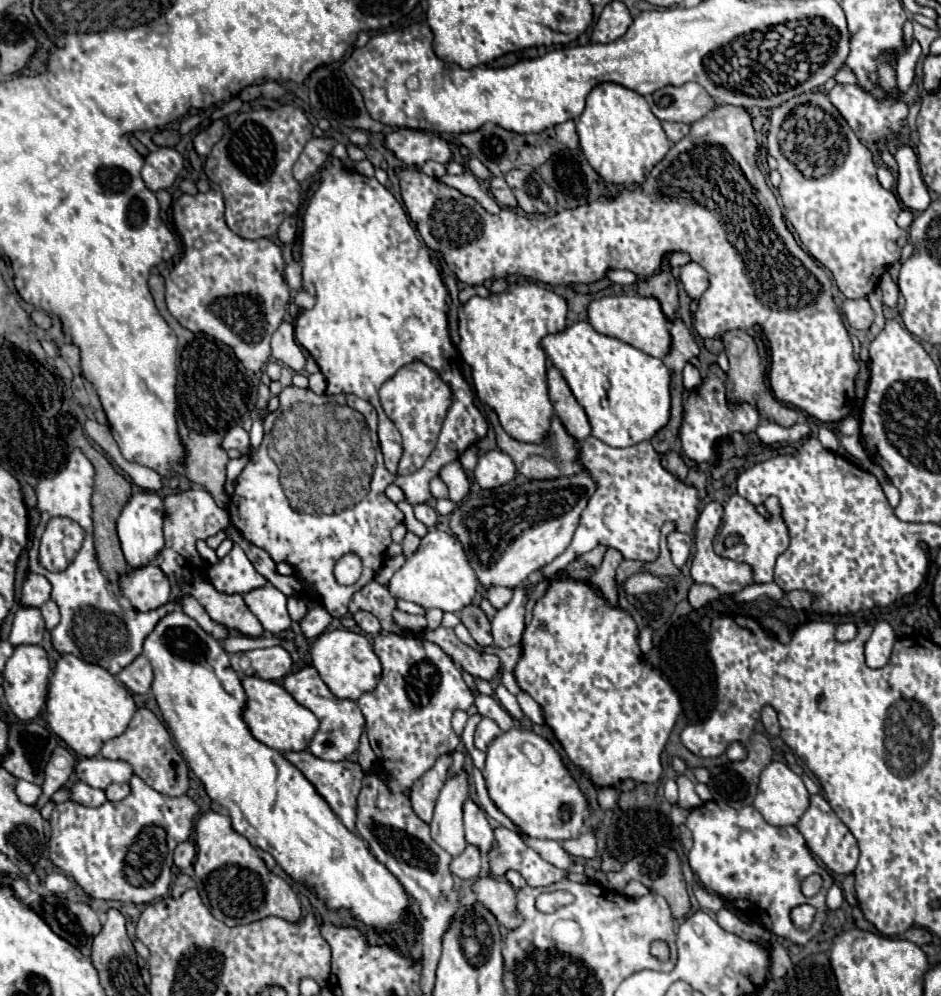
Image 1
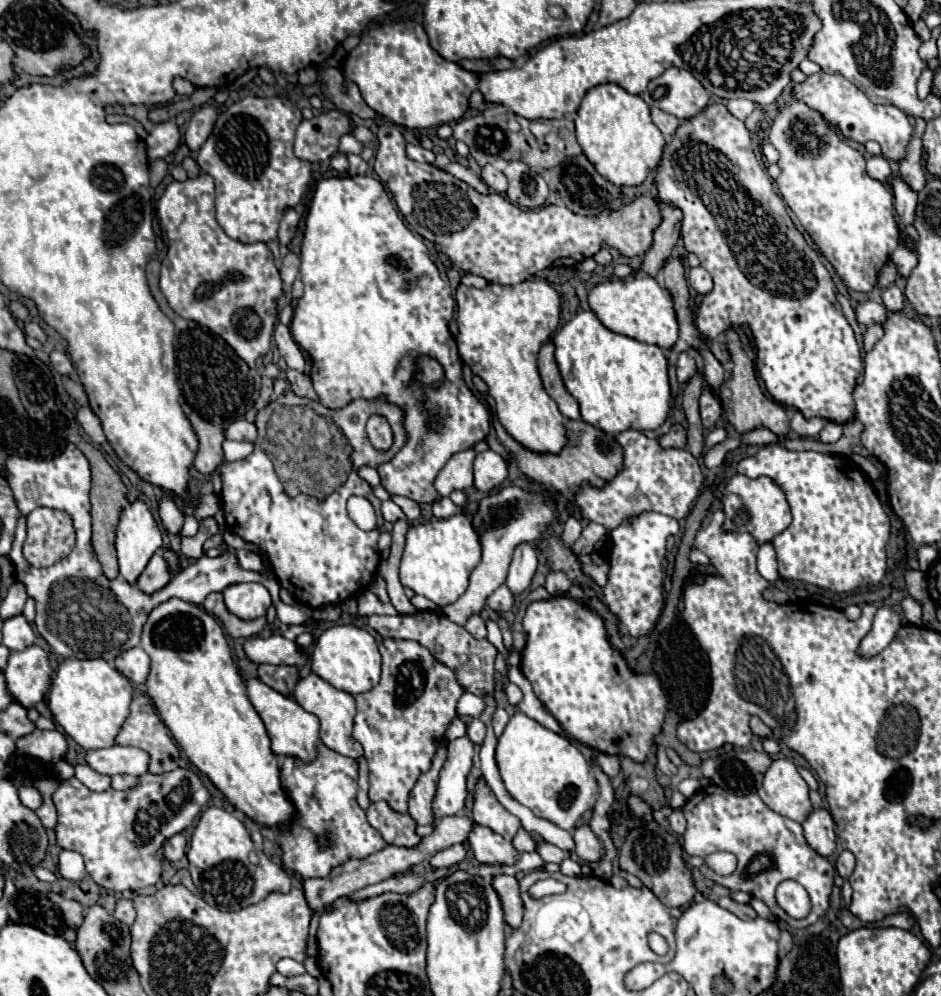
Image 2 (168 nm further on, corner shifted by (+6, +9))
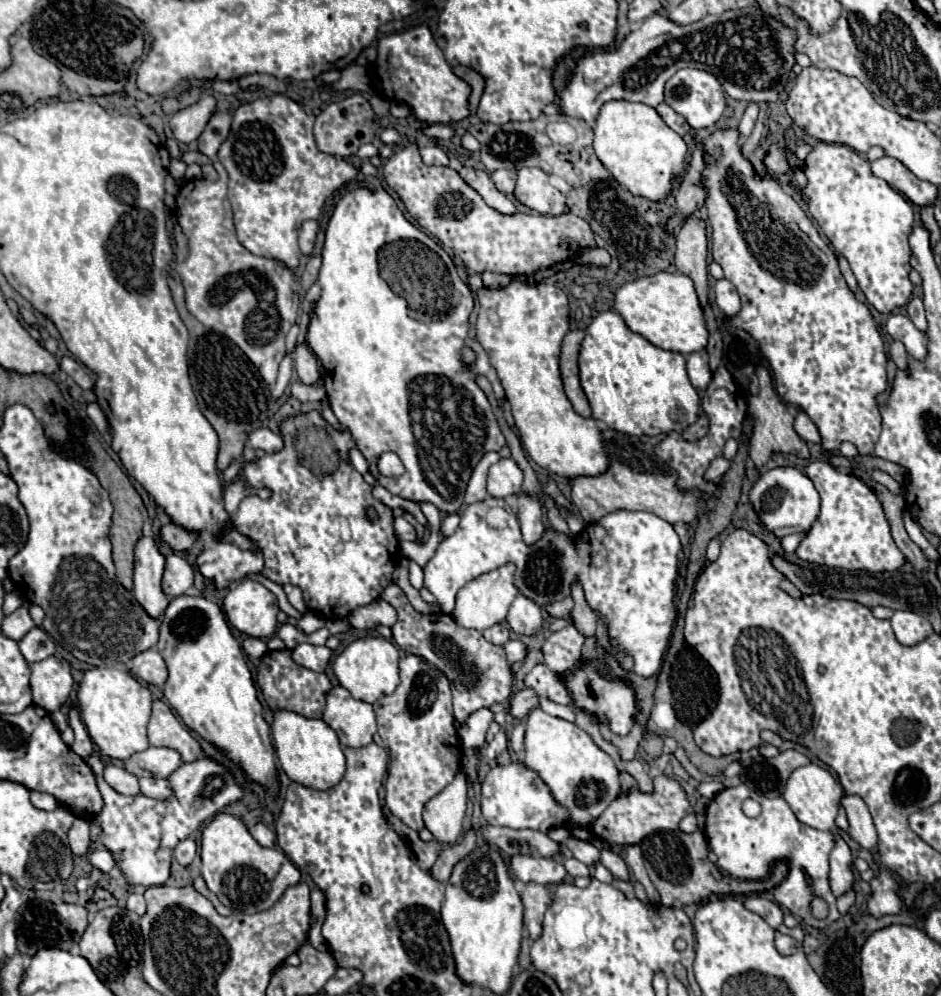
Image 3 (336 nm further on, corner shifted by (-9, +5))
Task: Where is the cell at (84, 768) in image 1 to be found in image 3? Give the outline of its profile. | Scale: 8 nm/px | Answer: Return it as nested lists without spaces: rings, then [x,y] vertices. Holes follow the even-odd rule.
[[[149,747],[125,761],[125,769],[137,777],[163,777],[163,779],[167,779],[181,765],[183,761],[179,757],[179,751],[167,747]]]

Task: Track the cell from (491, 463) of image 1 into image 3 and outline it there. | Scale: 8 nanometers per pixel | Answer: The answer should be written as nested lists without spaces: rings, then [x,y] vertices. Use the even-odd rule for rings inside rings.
[[[499,459],[495,465],[491,465],[487,477],[489,495],[501,499],[517,495],[521,491],[521,483],[523,483],[523,473],[513,459]]]

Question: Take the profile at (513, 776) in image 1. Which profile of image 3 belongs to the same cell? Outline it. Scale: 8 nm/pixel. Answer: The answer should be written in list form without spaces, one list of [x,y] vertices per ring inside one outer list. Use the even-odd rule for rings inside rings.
[[[535,707],[527,717],[525,765],[535,769],[549,785],[555,799],[571,809],[573,819],[577,821],[573,835],[579,839],[589,839],[589,823],[597,819],[621,791],[619,769],[613,759],[599,749],[581,727],[549,715],[541,707]]]

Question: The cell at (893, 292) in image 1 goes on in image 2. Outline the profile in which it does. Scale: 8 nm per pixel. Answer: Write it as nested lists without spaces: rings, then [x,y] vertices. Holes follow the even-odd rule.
[[[890,285],[882,291],[882,303],[886,305],[886,309],[898,313],[904,307],[904,293],[896,285]]]

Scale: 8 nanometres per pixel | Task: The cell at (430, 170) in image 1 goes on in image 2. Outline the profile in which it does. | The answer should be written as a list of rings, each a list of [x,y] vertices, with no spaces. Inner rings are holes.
[[[410,143],[410,145],[406,147],[406,153],[408,153],[410,159],[422,161],[422,163],[434,163],[434,157],[436,157],[432,151],[424,149],[424,147],[418,145],[418,143]]]

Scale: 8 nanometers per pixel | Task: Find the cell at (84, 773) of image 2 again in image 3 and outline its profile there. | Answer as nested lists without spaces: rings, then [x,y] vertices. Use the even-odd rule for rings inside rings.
[[[107,765],[105,767],[105,781],[123,795],[139,795],[139,783],[133,773],[127,773],[119,765]]]

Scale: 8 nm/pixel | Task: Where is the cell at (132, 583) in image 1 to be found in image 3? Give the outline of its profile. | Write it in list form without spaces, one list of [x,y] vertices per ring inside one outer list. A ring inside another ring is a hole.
[[[175,553],[167,555],[165,573],[163,573],[163,591],[165,591],[165,595],[177,597],[177,595],[187,593],[187,589],[191,589],[191,587],[193,587],[193,569],[191,569],[191,565]]]

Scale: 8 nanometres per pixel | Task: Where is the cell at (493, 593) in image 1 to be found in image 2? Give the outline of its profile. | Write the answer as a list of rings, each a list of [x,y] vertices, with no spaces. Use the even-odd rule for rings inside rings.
[[[500,585],[490,597],[488,597],[488,605],[498,611],[498,613],[506,613],[512,609],[514,605],[514,595],[510,593],[510,589],[506,585]]]

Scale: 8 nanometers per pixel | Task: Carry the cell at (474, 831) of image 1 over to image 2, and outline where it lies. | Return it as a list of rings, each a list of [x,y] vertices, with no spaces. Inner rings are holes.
[[[472,823],[472,833],[468,833],[468,845],[474,851],[476,859],[486,865],[514,865],[520,859],[520,853],[514,851],[510,841],[480,823]]]

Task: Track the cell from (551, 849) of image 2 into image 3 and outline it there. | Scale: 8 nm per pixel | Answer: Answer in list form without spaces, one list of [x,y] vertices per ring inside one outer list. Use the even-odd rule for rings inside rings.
[[[571,857],[571,859],[565,859],[563,865],[565,865],[565,869],[567,869],[567,873],[569,873],[571,877],[589,877],[587,865],[581,863],[581,861],[577,861],[577,859],[573,859],[573,857]]]

